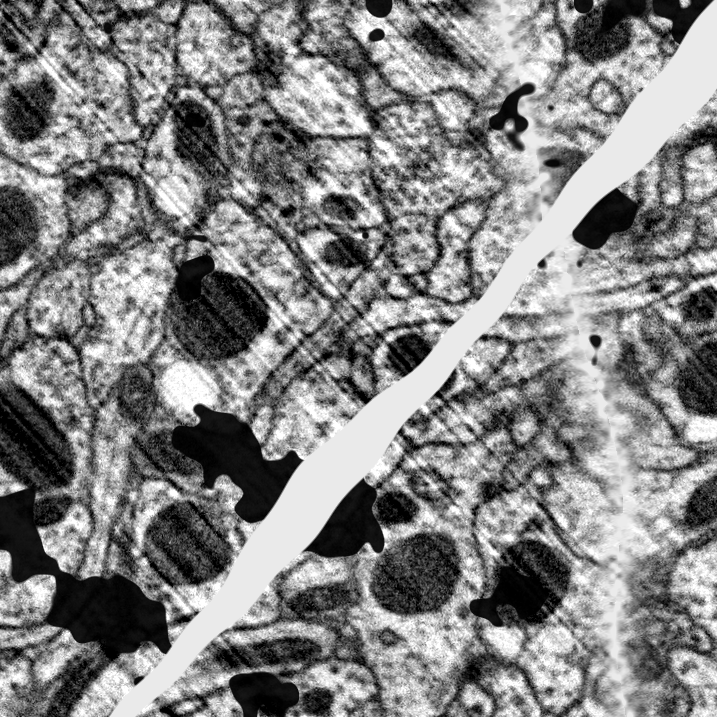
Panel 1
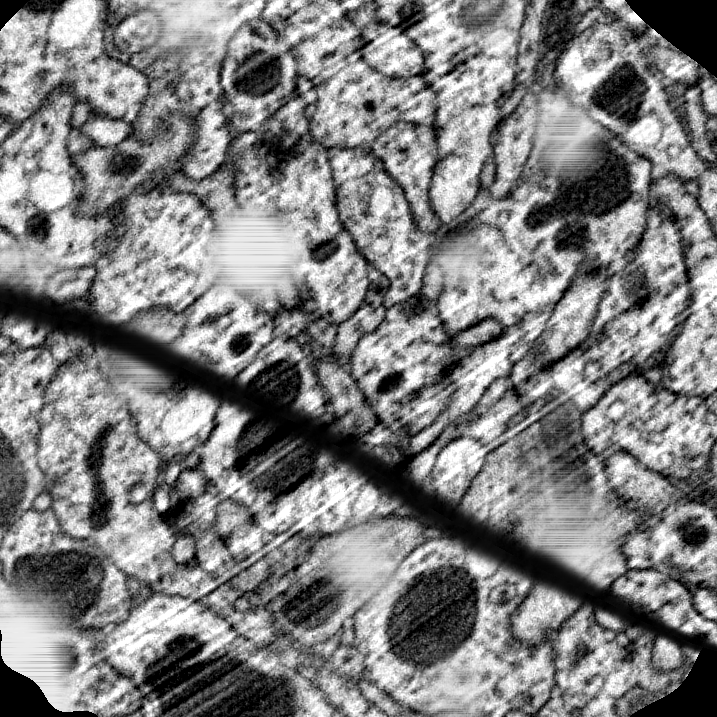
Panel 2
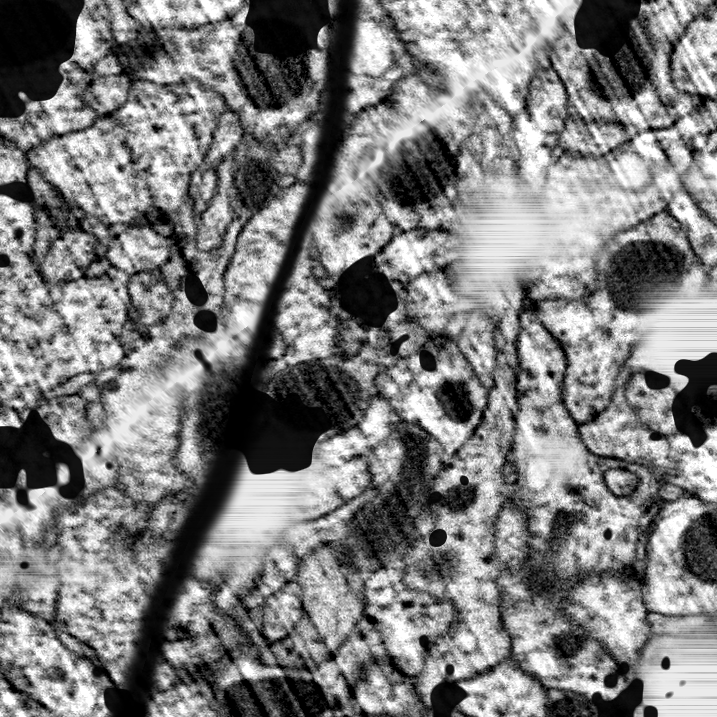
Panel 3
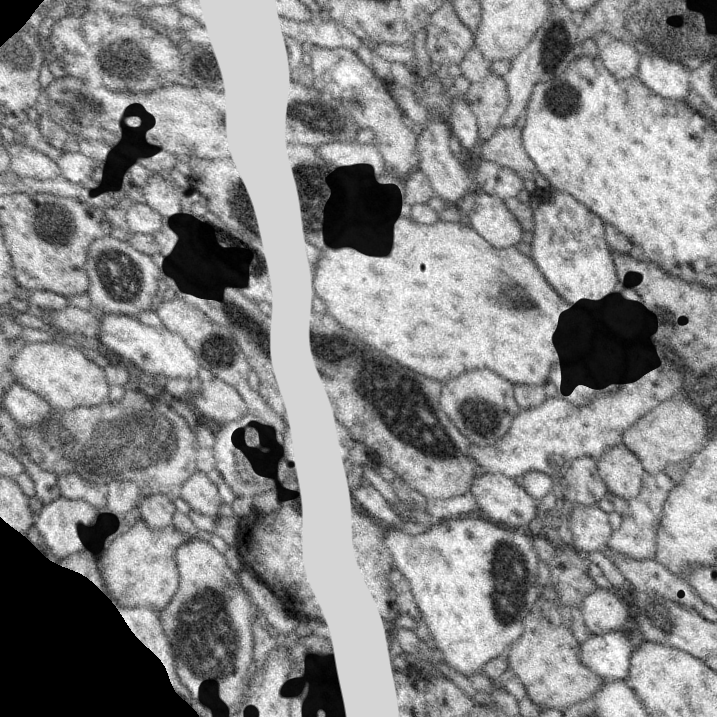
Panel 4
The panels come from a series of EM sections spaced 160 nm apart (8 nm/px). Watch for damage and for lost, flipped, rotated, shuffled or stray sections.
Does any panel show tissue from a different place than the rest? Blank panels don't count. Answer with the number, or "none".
4

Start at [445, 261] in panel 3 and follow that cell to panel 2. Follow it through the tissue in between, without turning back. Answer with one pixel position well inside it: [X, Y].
[279, 383]

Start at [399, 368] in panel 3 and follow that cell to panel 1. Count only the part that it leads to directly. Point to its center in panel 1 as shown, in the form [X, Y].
[409, 355]

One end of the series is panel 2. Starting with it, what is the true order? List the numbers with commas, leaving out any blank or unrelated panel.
2, 1, 3

